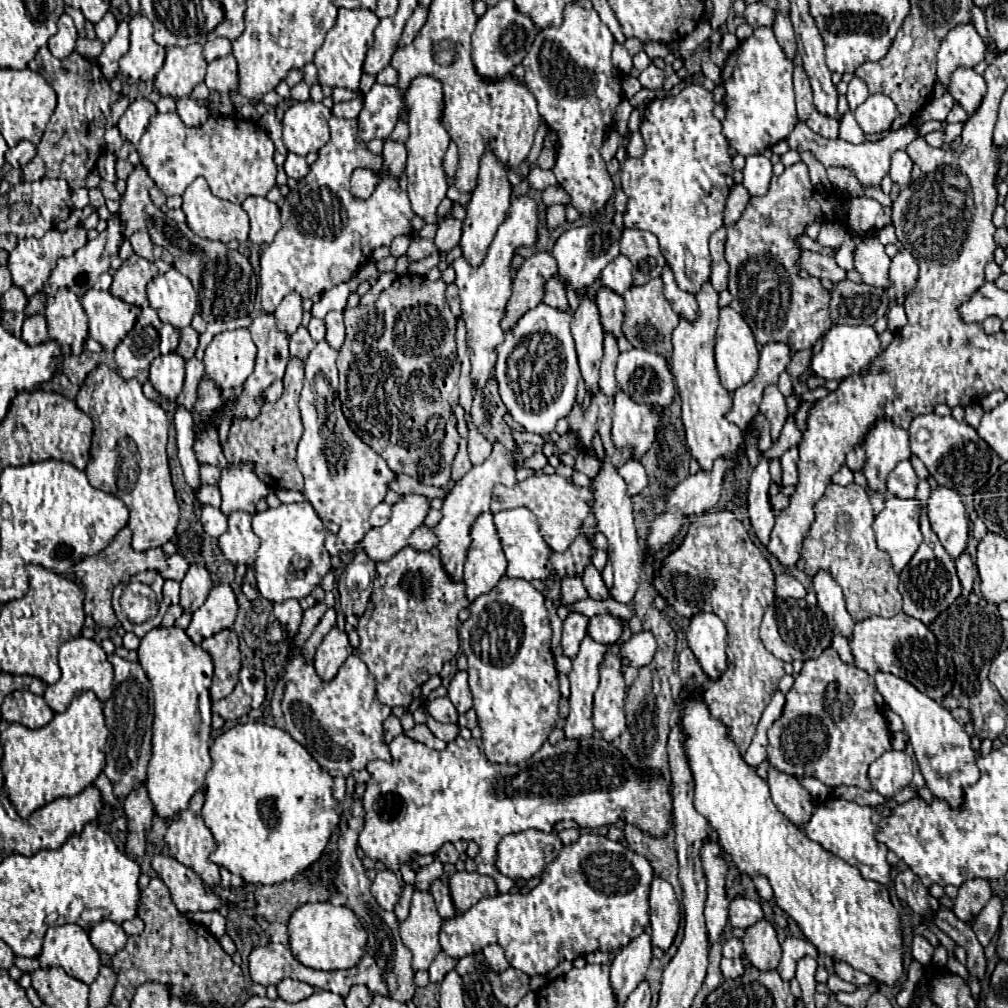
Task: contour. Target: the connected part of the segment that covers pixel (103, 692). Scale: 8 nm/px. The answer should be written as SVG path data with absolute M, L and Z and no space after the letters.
M79 636L79 638L67 640L59 648L59 668L61 668L61 678L55 684L47 686L47 690L43 694L47 704L53 708L53 712L63 712L79 692L93 690L99 700L107 700L113 692L113 688L111 688L113 666L107 662L107 654L101 648L101 644L97 644L91 638Z

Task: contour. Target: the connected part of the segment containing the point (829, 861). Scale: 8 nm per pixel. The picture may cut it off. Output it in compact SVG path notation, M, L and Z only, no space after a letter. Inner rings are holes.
M697 696L695 700L691 700L691 702L685 704L683 726L685 726L685 732L687 732L685 752L687 752L689 766L691 766L691 772L693 772L693 778L695 778L695 808L697 808L697 812L701 812L701 814L709 820L709 824L719 832L719 840L721 840L725 852L731 854L731 858L733 858L733 862L739 866L739 870L741 870L741 872L747 872L749 876L763 874L763 876L771 882L771 886L773 886L773 898L775 898L775 902L779 904L779 908L783 908L783 910L797 922L797 926L801 928L801 932L805 934L805 938L807 938L809 942L813 942L821 954L833 958L835 962L847 962L851 968L869 974L869 976L871 976L873 980L877 980L879 984L885 984L885 986L897 984L897 982L903 978L903 936L901 936L899 912L893 908L887 888L885 888L883 884L877 884L877 882L871 882L871 880L863 880L861 874L859 874L859 870L857 870L855 866L849 866L849 864L845 864L843 860L837 860L837 856L829 856L829 852L825 852L817 842L809 840L809 838L801 832L799 826L795 826L793 822L789 822L789 820L777 810L777 806L771 802L769 786L765 784L763 778L759 778L759 776L755 774L755 768L753 768L753 766L749 766L749 764L743 762L743 758L741 758L741 754L737 752L735 744L727 738L727 728L725 728L721 722L717 722L717 720L713 720L713 718L709 716L709 710L707 710L707 704L705 704L703 696Z

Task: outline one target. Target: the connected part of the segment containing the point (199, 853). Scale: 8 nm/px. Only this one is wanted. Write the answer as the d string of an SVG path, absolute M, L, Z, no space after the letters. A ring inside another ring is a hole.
M197 792L195 798L191 798L189 808L181 810L177 814L177 818L169 822L169 828L167 828L167 834L165 834L165 842L167 842L169 852L171 852L173 858L177 858L183 866L189 866L197 876L201 876L201 880L209 888L213 888L213 886L219 884L219 866L209 862L209 854L217 848L217 842L215 842L211 830L205 826L203 818L199 814L201 806L203 806L203 792Z

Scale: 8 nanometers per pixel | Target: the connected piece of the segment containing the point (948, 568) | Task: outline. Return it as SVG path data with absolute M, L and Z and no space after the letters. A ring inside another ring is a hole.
M919 480L915 498L919 500L919 506L921 506L919 524L921 524L921 532L923 532L923 542L921 542L919 550L915 552L915 556L911 558L911 562L899 574L899 592L903 596L903 612L921 620L923 624L931 624L961 594L961 584L959 584L957 572L955 572L955 560L945 552L945 548L941 548L941 542L939 542L937 534L931 530L931 524L929 524L929 518L927 518L929 492L931 492L929 482ZM923 498L925 498L925 502L921 502Z

